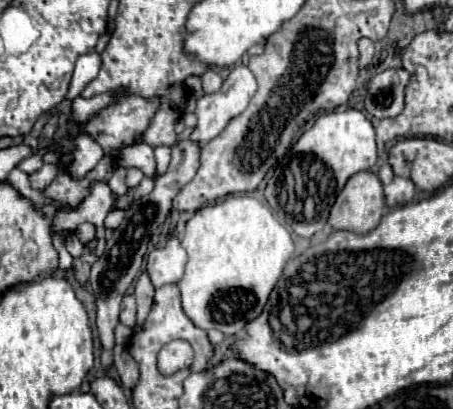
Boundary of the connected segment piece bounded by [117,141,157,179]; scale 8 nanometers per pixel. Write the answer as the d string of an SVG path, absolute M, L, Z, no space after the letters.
M137 141L137 143L129 145L129 147L125 147L119 153L117 159L119 159L121 165L135 165L135 167L139 167L145 173L145 177L151 177L151 179L157 177L157 165L155 165L153 149L145 141Z

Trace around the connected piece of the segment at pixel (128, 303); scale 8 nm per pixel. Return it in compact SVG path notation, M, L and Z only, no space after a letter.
M127 293L121 301L121 323L127 327L135 327L135 315L137 315L137 303L131 293Z

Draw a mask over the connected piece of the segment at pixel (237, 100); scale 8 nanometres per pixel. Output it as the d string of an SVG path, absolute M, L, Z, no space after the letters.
M239 65L239 67L231 69L229 77L223 81L223 85L221 85L221 89L217 93L203 95L201 99L197 99L197 109L195 109L197 125L195 125L193 133L191 133L191 141L197 143L199 147L205 147L205 143L209 143L209 139L217 137L225 129L229 119L233 119L233 117L237 117L239 113L245 111L245 107L249 105L255 91L257 91L257 81L255 81L253 73L249 71L249 67Z

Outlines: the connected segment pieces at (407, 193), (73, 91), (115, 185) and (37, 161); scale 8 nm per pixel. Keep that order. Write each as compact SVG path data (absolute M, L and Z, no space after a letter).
M395 177L385 187L385 203L389 209L409 203L413 199L413 195L415 195L415 185L411 179L405 179L405 177Z
M81 55L77 59L77 65L75 65L75 73L71 79L67 99L79 97L81 91L85 89L85 85L97 77L99 69L101 69L101 57L99 55Z
M119 167L119 169L113 173L113 177L111 177L111 181L109 181L109 187L111 187L111 191L113 191L115 197L123 197L123 195L129 191L129 187L127 187L127 183L125 183L125 167Z
M33 154L28 158L25 158L22 160L18 168L21 169L23 172L27 173L28 175L31 175L32 173L36 172L43 166L43 160L42 157L38 154Z

